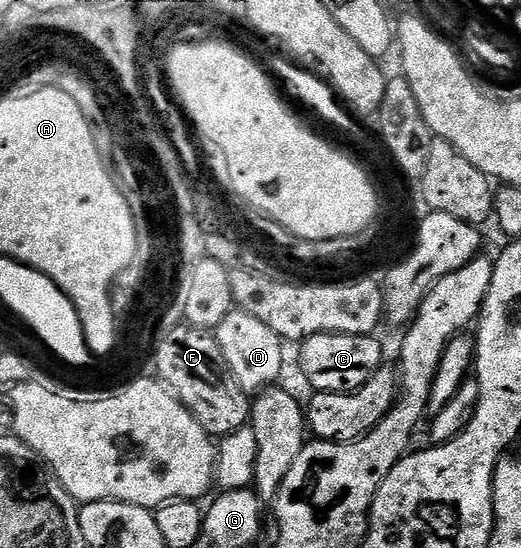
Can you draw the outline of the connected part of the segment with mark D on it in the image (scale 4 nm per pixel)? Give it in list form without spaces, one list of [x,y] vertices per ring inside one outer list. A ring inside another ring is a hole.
[[[235,307],[229,315],[225,315],[221,323],[213,330],[215,342],[221,347],[221,355],[225,355],[225,363],[231,368],[235,382],[249,395],[258,395],[265,389],[272,388],[275,381],[283,373],[283,348],[285,342],[261,319],[249,315],[245,310]]]

